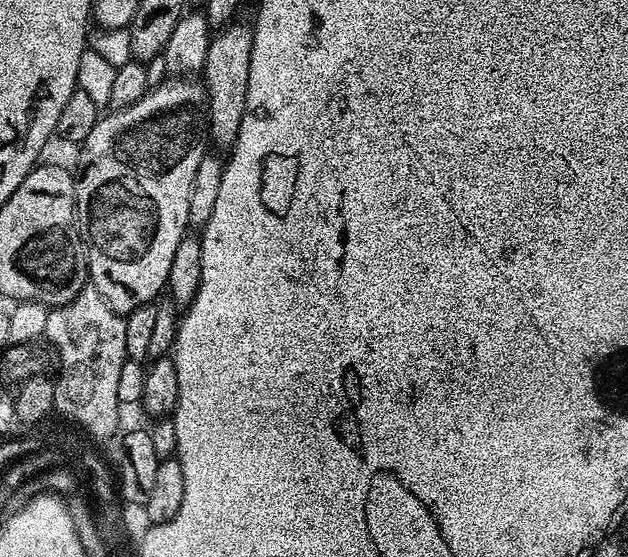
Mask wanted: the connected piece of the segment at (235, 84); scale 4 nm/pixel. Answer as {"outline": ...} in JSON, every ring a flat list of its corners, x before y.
{"outline":[[229,23,212,34,205,56,203,84,207,102,207,137,224,151,232,150,247,103,247,75,251,67,253,30,248,24]]}

